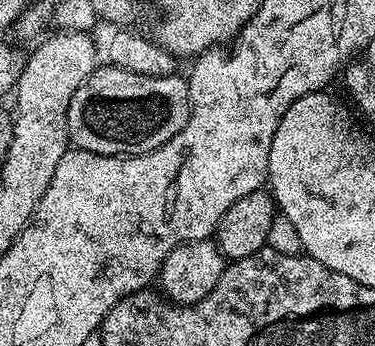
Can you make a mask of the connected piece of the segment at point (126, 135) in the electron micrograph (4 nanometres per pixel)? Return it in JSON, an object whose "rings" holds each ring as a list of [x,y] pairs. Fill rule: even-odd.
{"rings":[[[111,65],[97,66],[78,93],[70,97],[68,138],[73,148],[99,155],[145,155],[170,141],[188,120],[188,80],[183,74],[142,77]]]}

